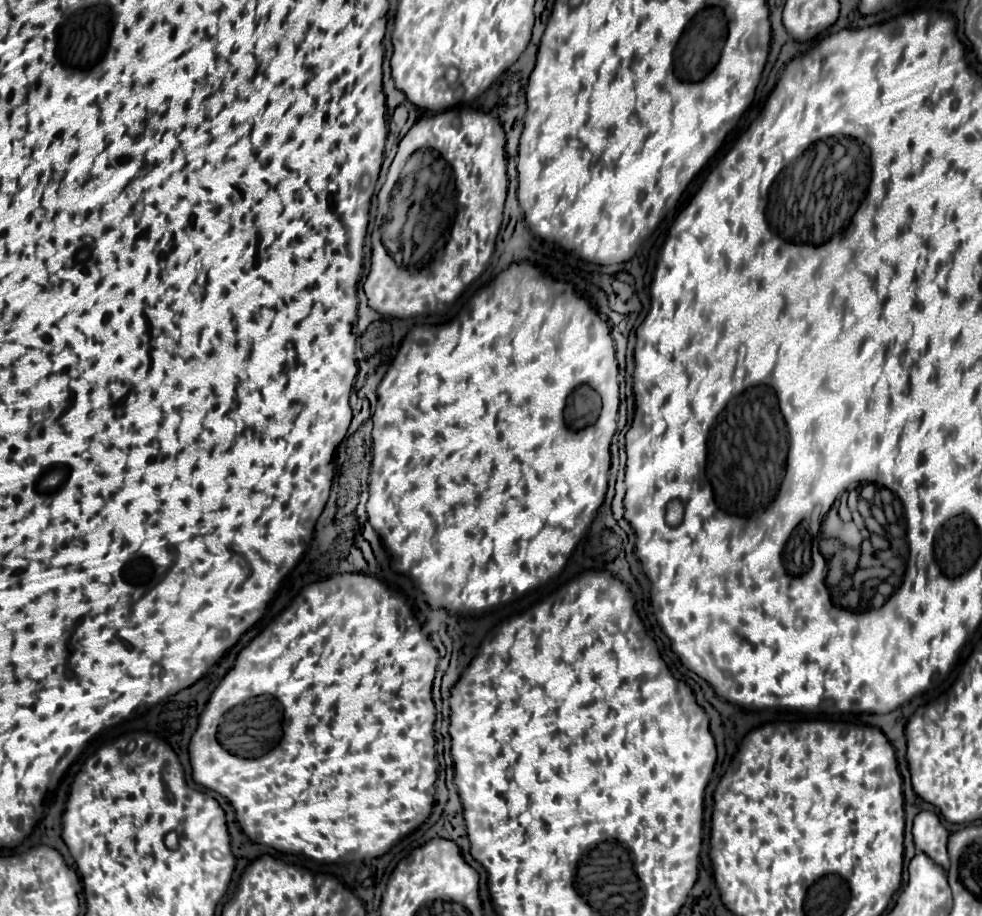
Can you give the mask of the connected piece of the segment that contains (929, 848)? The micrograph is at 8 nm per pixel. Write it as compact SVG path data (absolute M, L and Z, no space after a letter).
M919 812L913 822L913 838L915 838L915 848L919 852L927 854L945 872L949 870L949 856L947 856L949 832L945 830L937 814Z

